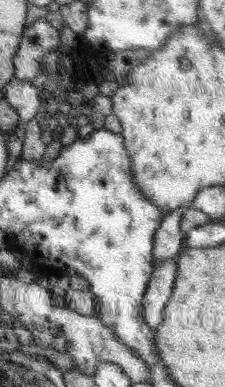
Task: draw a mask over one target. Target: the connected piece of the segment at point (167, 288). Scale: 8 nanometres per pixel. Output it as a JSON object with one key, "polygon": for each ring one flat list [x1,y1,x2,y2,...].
{"polygon":[[171,258,154,262,154,268,142,300,144,321,155,330,163,320,165,305,172,295,177,265]]}

